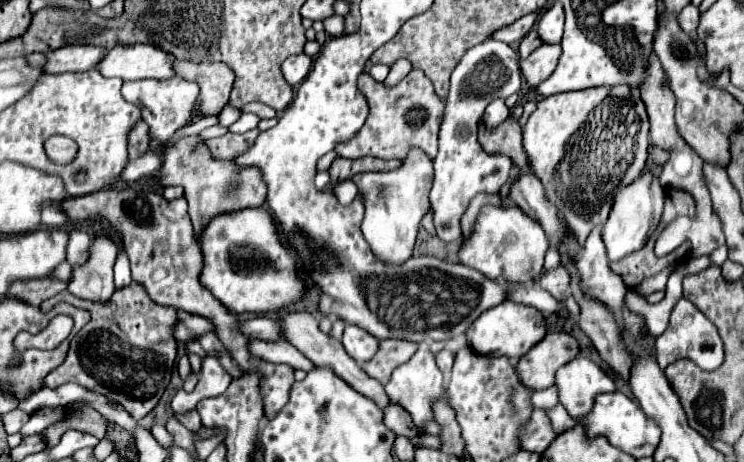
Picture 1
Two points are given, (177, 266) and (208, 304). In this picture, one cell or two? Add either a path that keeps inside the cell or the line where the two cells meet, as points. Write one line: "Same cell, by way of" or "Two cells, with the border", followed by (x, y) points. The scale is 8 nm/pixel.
Same cell, by way of (192, 287)

